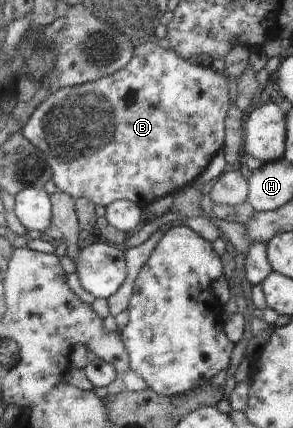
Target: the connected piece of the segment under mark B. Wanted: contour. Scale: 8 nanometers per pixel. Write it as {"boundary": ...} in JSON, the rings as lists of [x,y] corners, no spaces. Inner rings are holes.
{"boundary":[[[148,39],[135,45],[130,61],[120,71],[74,87],[57,88],[35,109],[20,132],[42,152],[42,156],[51,168],[53,184],[57,186],[57,190],[72,196],[75,201],[87,199],[95,206],[106,207],[118,200],[128,200],[144,210],[148,204],[157,199],[173,195],[189,186],[209,166],[213,156],[224,148],[225,119],[230,106],[226,74],[218,74],[211,66],[197,64],[190,59],[182,59],[175,51],[163,49],[159,47],[156,40]]]}

